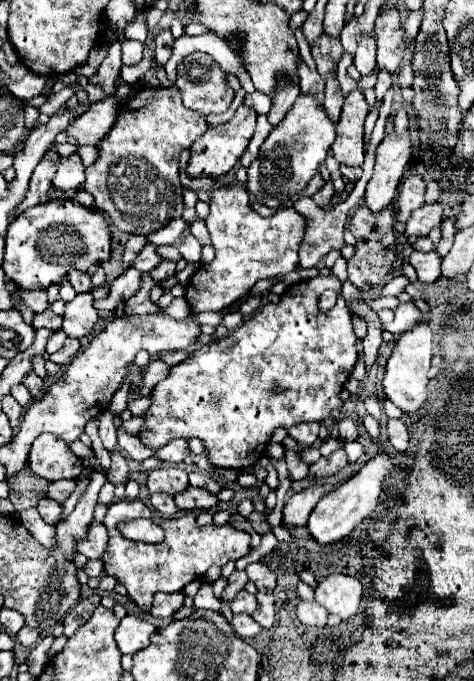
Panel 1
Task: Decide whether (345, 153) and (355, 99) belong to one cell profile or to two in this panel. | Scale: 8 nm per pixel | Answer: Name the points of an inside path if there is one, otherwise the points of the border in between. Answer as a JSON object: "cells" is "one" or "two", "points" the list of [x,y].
{"cells":"one","points":[[353,141]]}

